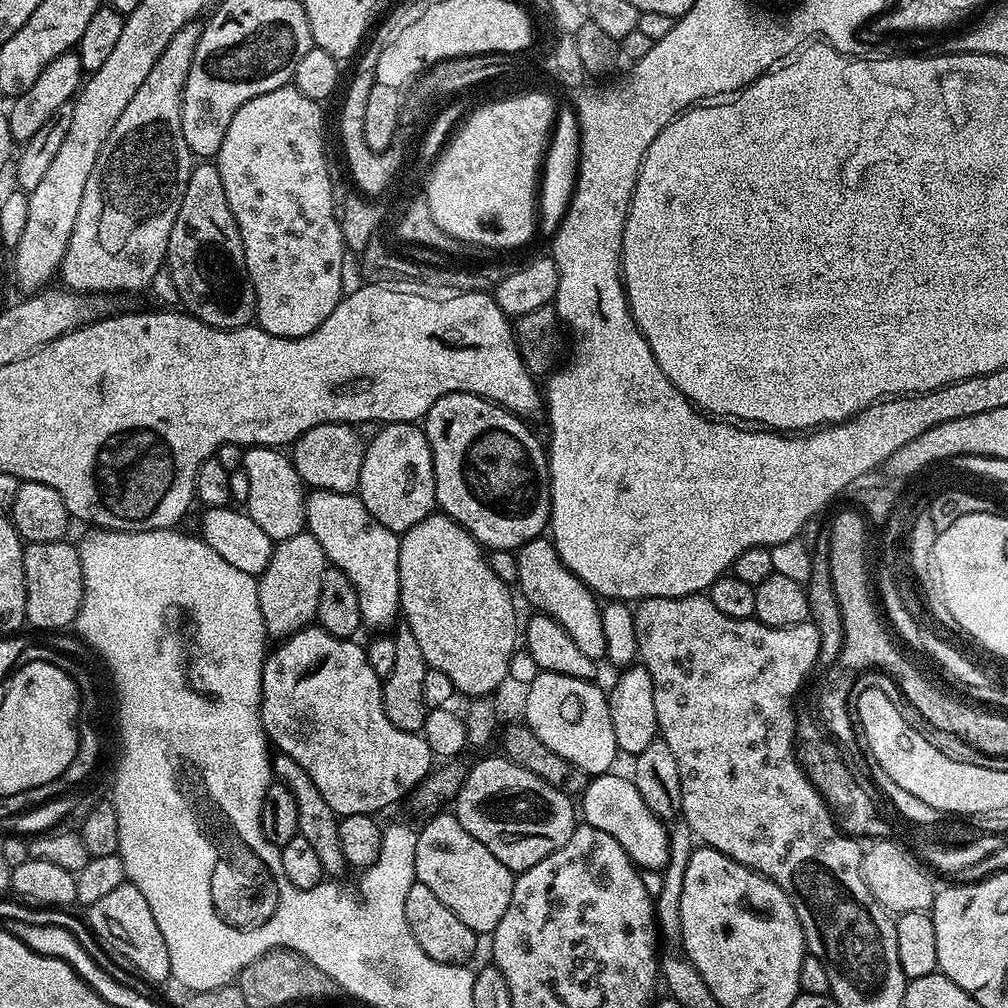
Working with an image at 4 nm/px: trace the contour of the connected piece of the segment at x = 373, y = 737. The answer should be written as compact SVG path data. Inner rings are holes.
M309 626L298 630L290 637L281 639L276 649L267 653L264 670L262 672L262 702L260 703L260 716L264 722L264 733L268 735L269 741L273 745L280 747L279 751L285 756L294 758L294 762L298 762L298 766L302 766L302 770L306 770L306 774L310 774L310 778L314 782L314 786L318 786L318 790L322 793L322 798L326 798L326 802L330 805L330 810L336 812L337 817L349 816L350 814L380 814L383 808L388 808L391 804L396 804L404 795L413 793L420 787L420 783L425 780L428 773L434 768L434 755L430 746L424 741L420 732L407 732L406 730L398 730L398 726L394 726L394 722L390 722L390 718L386 718L386 710L384 709L384 690L382 687L382 678L378 674L374 674L374 670L370 667L368 654L363 643L355 644L355 639L349 638L343 640L334 634L330 634L324 628L319 626Z

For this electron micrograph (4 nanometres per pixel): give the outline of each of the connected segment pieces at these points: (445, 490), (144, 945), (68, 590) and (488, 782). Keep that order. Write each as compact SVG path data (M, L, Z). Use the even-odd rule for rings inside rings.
M451 392L434 406L430 406L427 416L422 421L424 433L428 436L430 450L432 451L432 461L434 462L434 478L436 479L436 502L439 511L448 516L454 522L458 522L468 531L475 540L488 550L518 550L526 542L530 542L535 536L544 536L548 528L548 515L550 514L550 486L548 485L548 458L546 448L543 443L536 441L536 436L527 428L525 421L521 417L493 404L490 400L484 400L481 396L466 394L465 392Z
M124 883L118 890L110 890L98 902L87 905L86 923L101 941L109 944L111 951L122 960L127 960L145 981L160 984L171 977L170 950L166 950L166 942L162 942L162 930L158 930L158 922L154 922L154 914L150 911L150 902L142 898L142 890L138 886Z
M67 539L54 542L38 542L24 544L24 589L26 590L25 621L36 628L45 628L52 632L55 628L64 628L75 625L76 616L84 601L84 579L82 578L82 562L75 543L68 544Z
M503 754L488 756L478 761L472 769L467 769L464 781L455 794L454 803L454 815L458 822L462 822L464 829L478 838L478 842L482 842L482 846L486 846L486 850L490 850L490 854L494 854L494 858L498 858L498 862L502 862L502 866L506 866L513 874L530 870L530 866L538 866L542 858L566 846L578 823L578 808L571 795L560 793L554 786L508 760Z

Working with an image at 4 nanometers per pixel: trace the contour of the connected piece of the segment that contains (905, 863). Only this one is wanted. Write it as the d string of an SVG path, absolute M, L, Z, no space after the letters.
M876 838L872 844L863 849L860 857L862 878L866 882L866 890L874 894L874 898L889 913L928 912L936 898L937 885L932 885L933 873L929 871L920 856L910 847L899 844L893 838Z

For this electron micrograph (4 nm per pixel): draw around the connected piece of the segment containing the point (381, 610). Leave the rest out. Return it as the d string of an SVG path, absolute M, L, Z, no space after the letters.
M321 488L309 491L304 502L304 519L306 530L311 536L318 538L318 546L322 546L329 565L342 570L346 578L350 578L354 590L358 590L358 606L362 610L364 624L376 628L372 630L388 630L388 627L391 629L397 623L395 620L401 615L398 574L400 536L386 526L382 526L382 522L378 522L378 518L374 518L370 510L366 510L359 495L351 492L327 492Z

